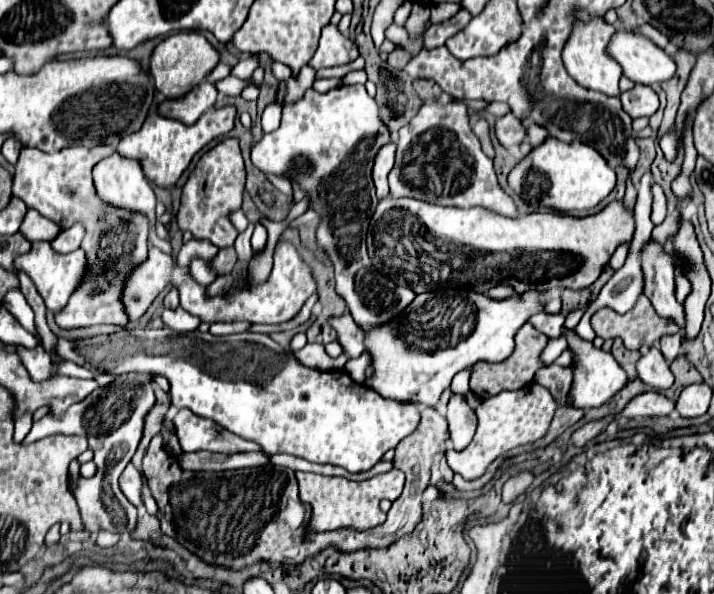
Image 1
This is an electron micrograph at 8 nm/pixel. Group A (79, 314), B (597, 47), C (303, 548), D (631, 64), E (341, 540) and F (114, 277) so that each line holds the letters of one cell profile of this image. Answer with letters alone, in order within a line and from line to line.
A F
B
C E
D

